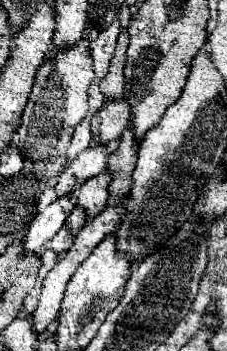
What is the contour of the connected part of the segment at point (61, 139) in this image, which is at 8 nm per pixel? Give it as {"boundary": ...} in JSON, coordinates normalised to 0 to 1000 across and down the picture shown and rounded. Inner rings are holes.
{"boundary":[[[379,114],[282,148],[203,154],[203,177],[185,177],[159,205],[150,251],[97,325],[97,359],[79,365],[79,427],[106,450],[97,490],[203,507],[238,507],[273,490],[291,473],[291,427],[308,416],[317,376],[388,325],[388,245],[405,222],[414,199]]]}

